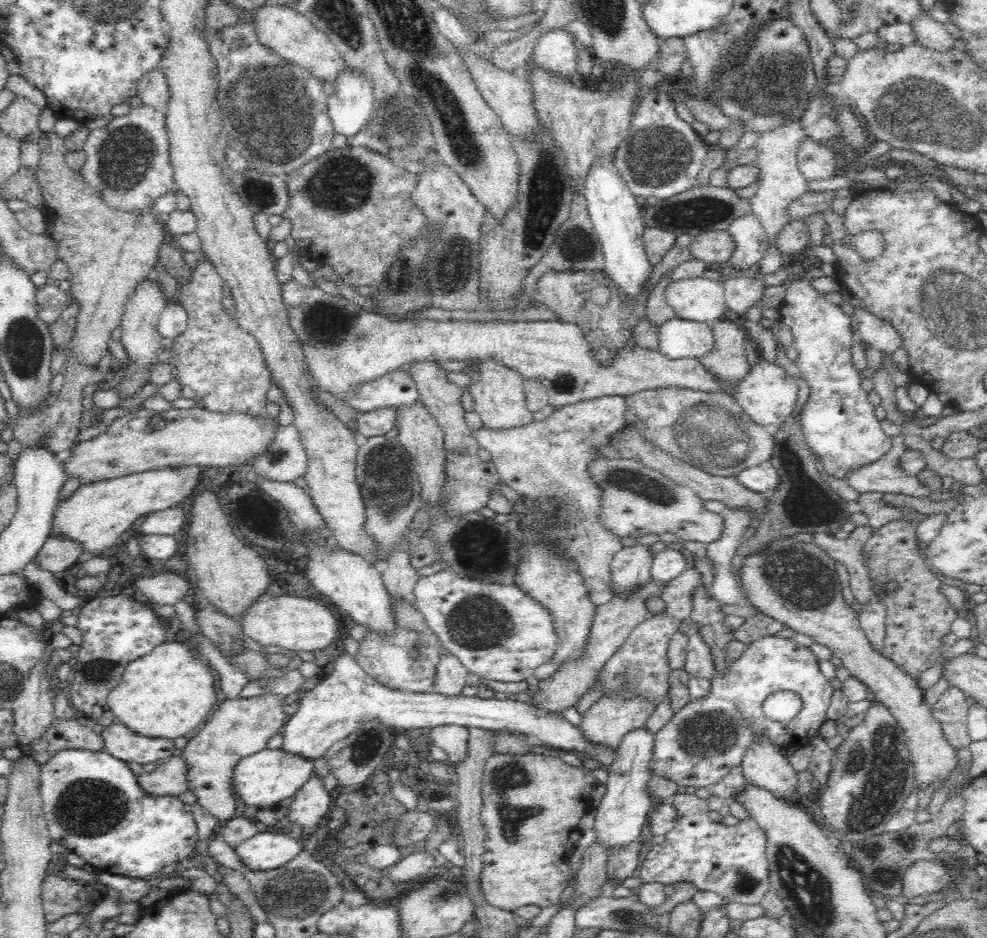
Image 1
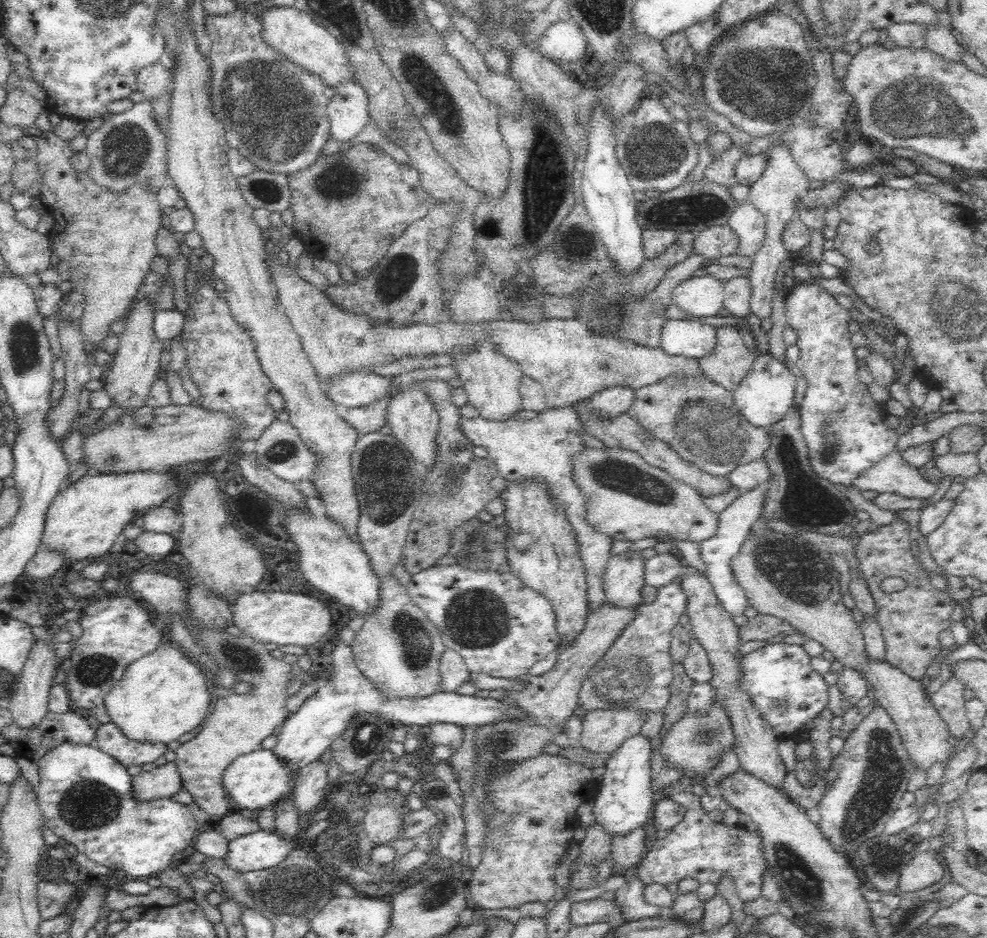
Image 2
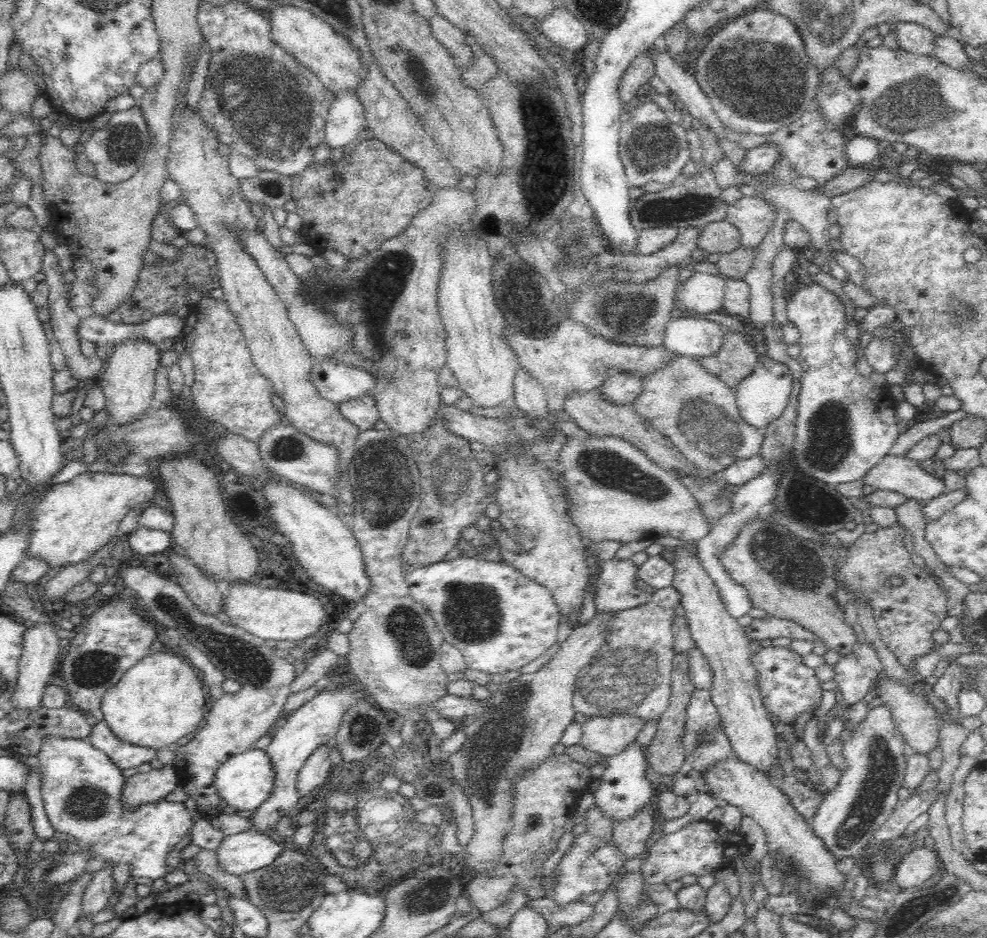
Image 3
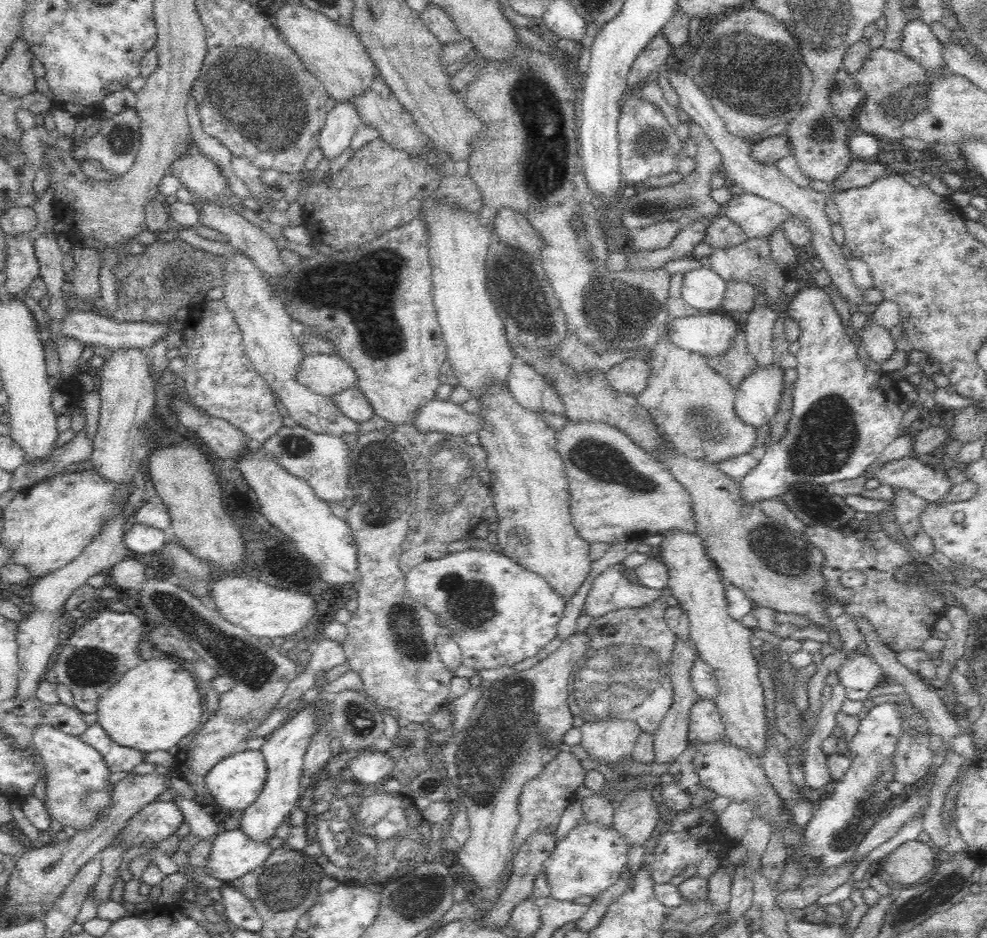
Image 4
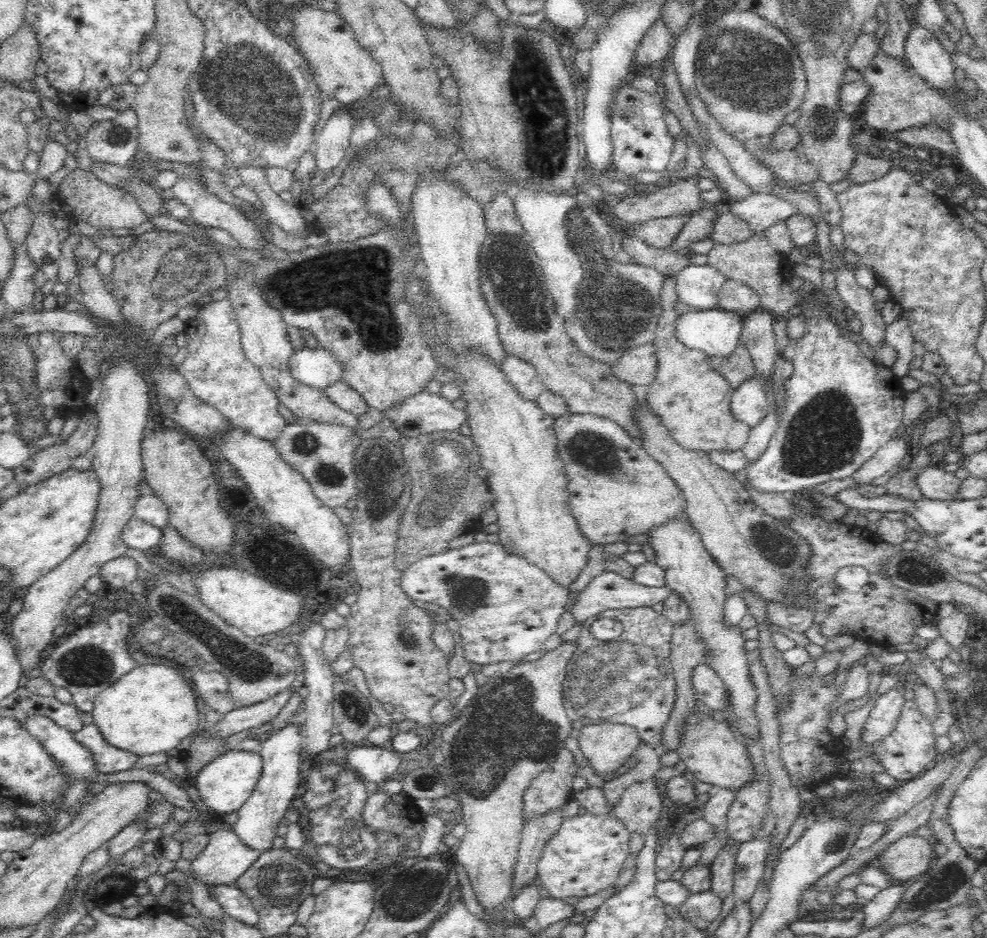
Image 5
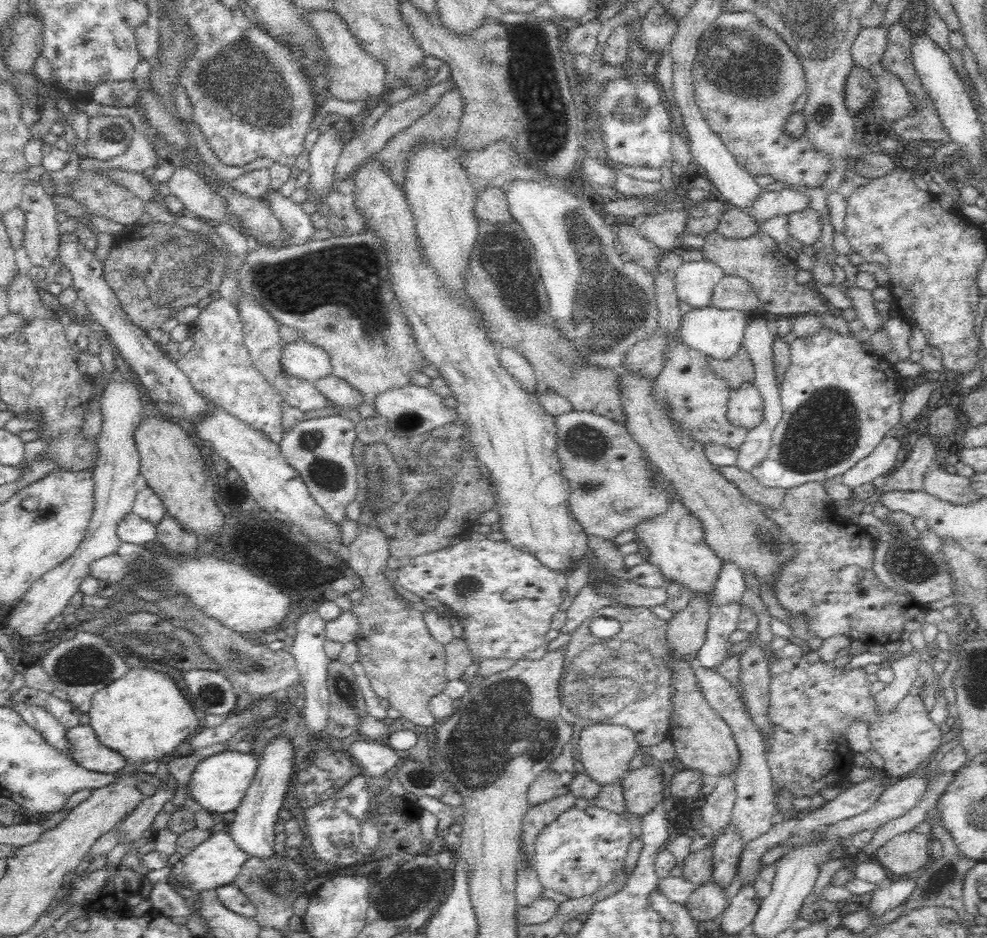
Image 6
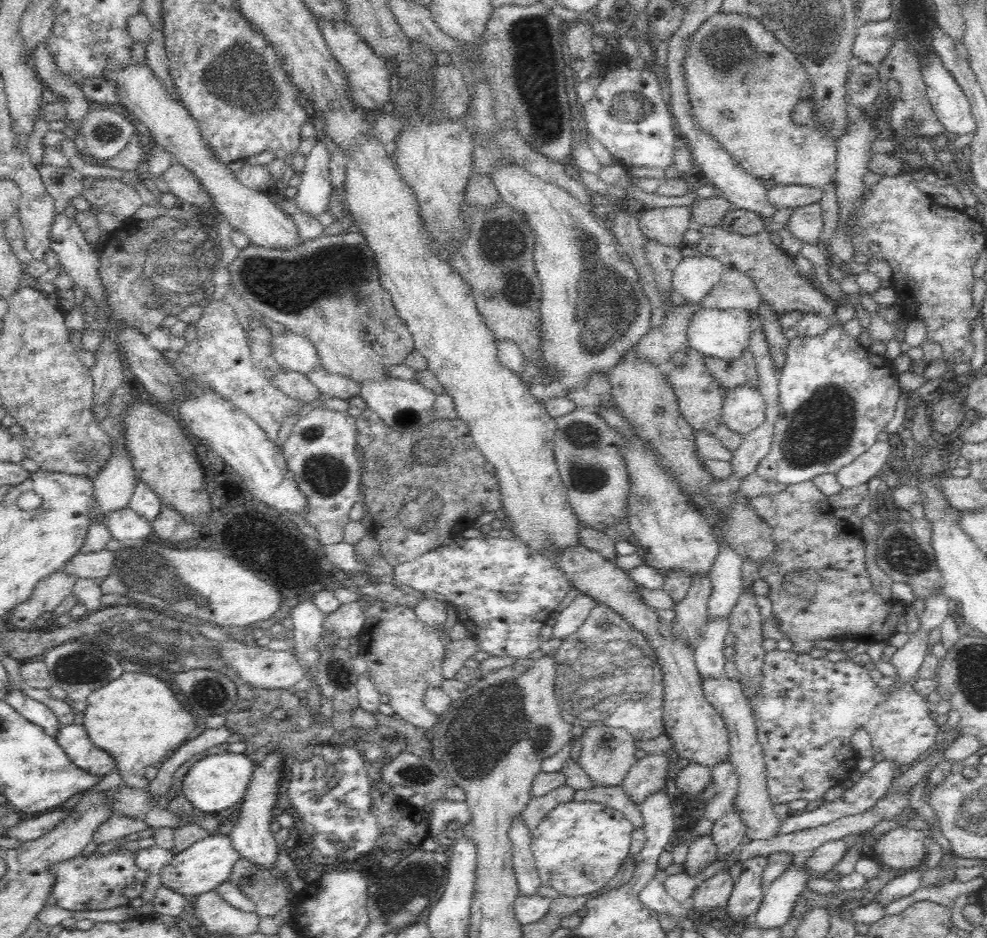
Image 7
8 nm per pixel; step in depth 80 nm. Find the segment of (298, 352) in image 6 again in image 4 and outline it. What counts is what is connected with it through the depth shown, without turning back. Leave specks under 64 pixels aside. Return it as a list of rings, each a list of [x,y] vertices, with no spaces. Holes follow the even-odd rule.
[[[322,353],[303,358],[297,379],[329,399],[348,389],[358,389],[359,383],[356,371],[344,359]]]

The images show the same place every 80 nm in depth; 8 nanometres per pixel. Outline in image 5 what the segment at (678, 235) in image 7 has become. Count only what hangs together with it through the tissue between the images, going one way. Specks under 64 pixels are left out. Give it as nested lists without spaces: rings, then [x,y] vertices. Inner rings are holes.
[[[681,216],[652,219],[634,227],[634,235],[648,246],[666,249],[678,236],[683,225]]]

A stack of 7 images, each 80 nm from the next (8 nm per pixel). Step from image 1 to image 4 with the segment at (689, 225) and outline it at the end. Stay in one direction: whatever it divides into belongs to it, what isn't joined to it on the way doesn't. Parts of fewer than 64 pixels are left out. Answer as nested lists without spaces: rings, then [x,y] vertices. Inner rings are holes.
[[[698,124],[690,125],[689,136],[698,145],[695,170],[688,176],[687,180],[676,184],[673,188],[667,186],[657,189],[649,188],[642,194],[636,194],[622,205],[623,223],[628,229],[646,228],[646,226],[657,222],[678,222],[681,227],[696,221],[708,224],[725,214],[724,206],[718,205],[712,199],[711,194],[714,190],[711,187],[712,177],[718,166],[722,164],[722,156]]]

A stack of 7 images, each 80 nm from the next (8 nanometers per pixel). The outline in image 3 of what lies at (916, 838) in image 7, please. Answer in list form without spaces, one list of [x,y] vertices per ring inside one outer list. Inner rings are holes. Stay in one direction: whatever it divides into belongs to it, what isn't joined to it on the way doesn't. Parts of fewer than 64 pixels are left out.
[[[916,847],[905,854],[895,868],[894,881],[900,890],[914,889],[942,870],[939,856],[934,849]]]

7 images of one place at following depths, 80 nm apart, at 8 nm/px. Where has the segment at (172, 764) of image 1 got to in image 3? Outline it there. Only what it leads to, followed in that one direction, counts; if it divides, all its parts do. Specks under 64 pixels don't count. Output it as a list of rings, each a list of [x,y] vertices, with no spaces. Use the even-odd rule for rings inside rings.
[[[164,765],[149,772],[138,772],[128,777],[122,789],[122,800],[132,810],[136,806],[153,804],[165,799],[179,786],[178,774],[173,766]]]

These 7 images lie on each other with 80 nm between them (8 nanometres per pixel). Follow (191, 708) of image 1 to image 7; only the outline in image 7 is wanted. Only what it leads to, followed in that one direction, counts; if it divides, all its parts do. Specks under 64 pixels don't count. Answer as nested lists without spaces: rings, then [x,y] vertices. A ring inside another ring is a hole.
[[[125,672],[118,680],[110,682],[107,686],[90,694],[83,725],[94,746],[105,750],[114,758],[118,770],[122,773],[123,783],[130,788],[148,791],[150,781],[144,776],[146,766],[161,764],[177,748],[186,743],[196,723],[197,718],[178,701],[169,682],[160,680],[152,674]]]

